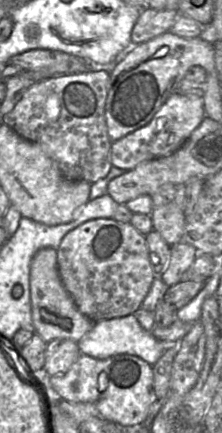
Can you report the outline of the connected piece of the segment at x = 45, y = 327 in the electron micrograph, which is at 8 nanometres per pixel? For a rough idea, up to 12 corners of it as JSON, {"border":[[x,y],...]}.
{"border":[[57,250],[30,263],[34,333],[78,342],[94,325],[65,289]]}

